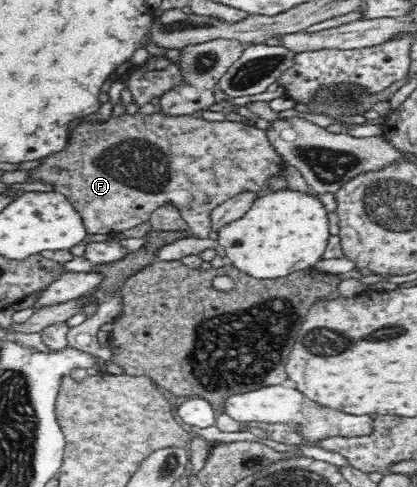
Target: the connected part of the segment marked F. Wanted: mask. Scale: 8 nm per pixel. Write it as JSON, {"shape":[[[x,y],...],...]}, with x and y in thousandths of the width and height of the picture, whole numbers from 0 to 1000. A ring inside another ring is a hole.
{"shape":[[[305,232],[283,240],[264,238],[259,248],[247,255],[218,255],[213,251],[194,253],[192,259],[168,275],[156,310],[129,314],[103,326],[103,335],[91,345],[70,349],[72,363],[65,374],[108,372],[129,380],[129,390],[151,398],[173,421],[187,431],[187,437],[199,450],[199,460],[206,464],[211,480],[257,480],[261,485],[300,476],[324,468],[324,462],[343,460],[360,452],[360,444],[381,423],[410,417],[432,431],[432,441],[451,460],[456,480],[472,489],[501,489],[501,476],[508,472],[523,476],[540,460],[578,448],[612,415],[619,394],[645,386],[647,390],[674,392],[691,378],[681,361],[671,359],[683,341],[676,335],[674,320],[659,310],[655,298],[643,287],[640,275],[631,267],[612,259],[597,259],[580,251],[499,251],[482,240],[463,240],[463,236],[396,236],[386,232],[367,232],[348,236],[326,232],[309,236]]]}

